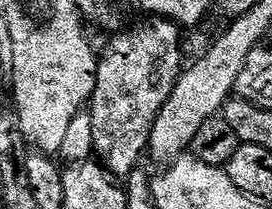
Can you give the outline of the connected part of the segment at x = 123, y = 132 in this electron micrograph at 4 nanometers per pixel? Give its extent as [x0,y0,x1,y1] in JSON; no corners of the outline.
[88,16,184,175]

